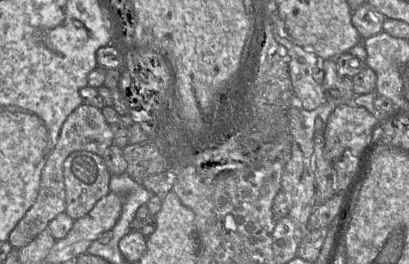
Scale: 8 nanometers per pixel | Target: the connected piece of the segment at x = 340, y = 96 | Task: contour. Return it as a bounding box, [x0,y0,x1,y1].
[320,59,356,106]

